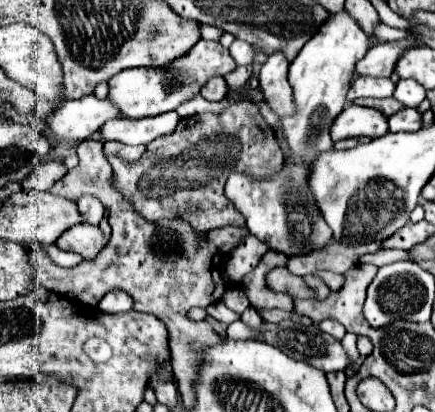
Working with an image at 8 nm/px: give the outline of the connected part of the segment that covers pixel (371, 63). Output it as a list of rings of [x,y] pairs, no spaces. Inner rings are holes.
[[[411,37],[407,41],[391,41],[391,43],[377,43],[377,47],[371,47],[369,53],[357,63],[355,75],[359,77],[391,77],[393,67],[399,59],[399,55],[419,43],[419,39]]]

